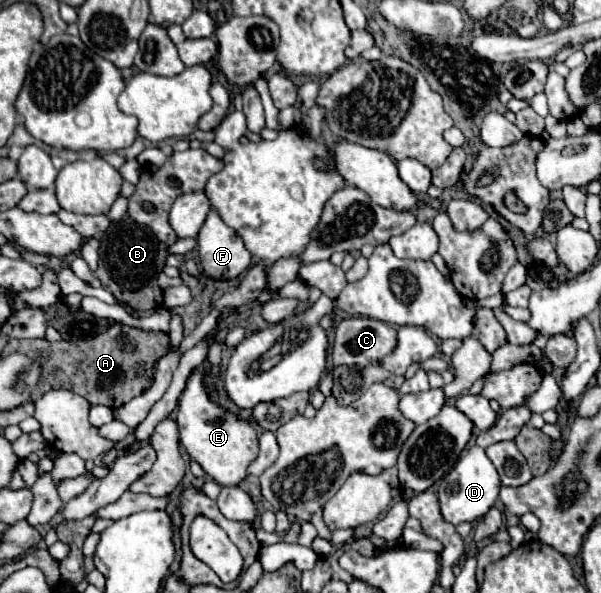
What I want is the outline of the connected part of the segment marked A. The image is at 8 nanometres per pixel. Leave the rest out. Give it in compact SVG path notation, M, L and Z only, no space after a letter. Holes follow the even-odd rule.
M113 323L103 335L89 341L57 341L45 345L39 351L39 363L43 369L41 381L35 389L35 395L41 395L49 389L71 389L73 393L83 395L91 405L107 405L117 409L141 395L151 381L151 365L169 351L169 335L161 331L143 331L123 323ZM139 363L147 365L147 379L137 379L135 367Z

